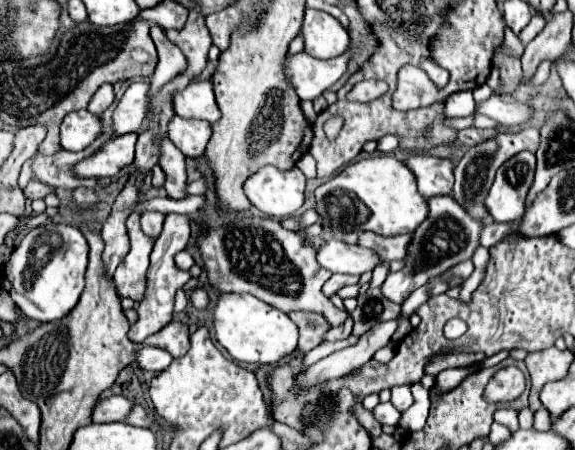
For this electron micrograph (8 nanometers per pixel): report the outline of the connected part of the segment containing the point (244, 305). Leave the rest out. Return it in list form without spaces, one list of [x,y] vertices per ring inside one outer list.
[[[223,294],[215,306],[215,332],[217,342],[231,354],[237,362],[247,364],[279,364],[287,356],[297,350],[297,326],[291,318],[269,306],[263,304],[259,298],[251,294]]]

